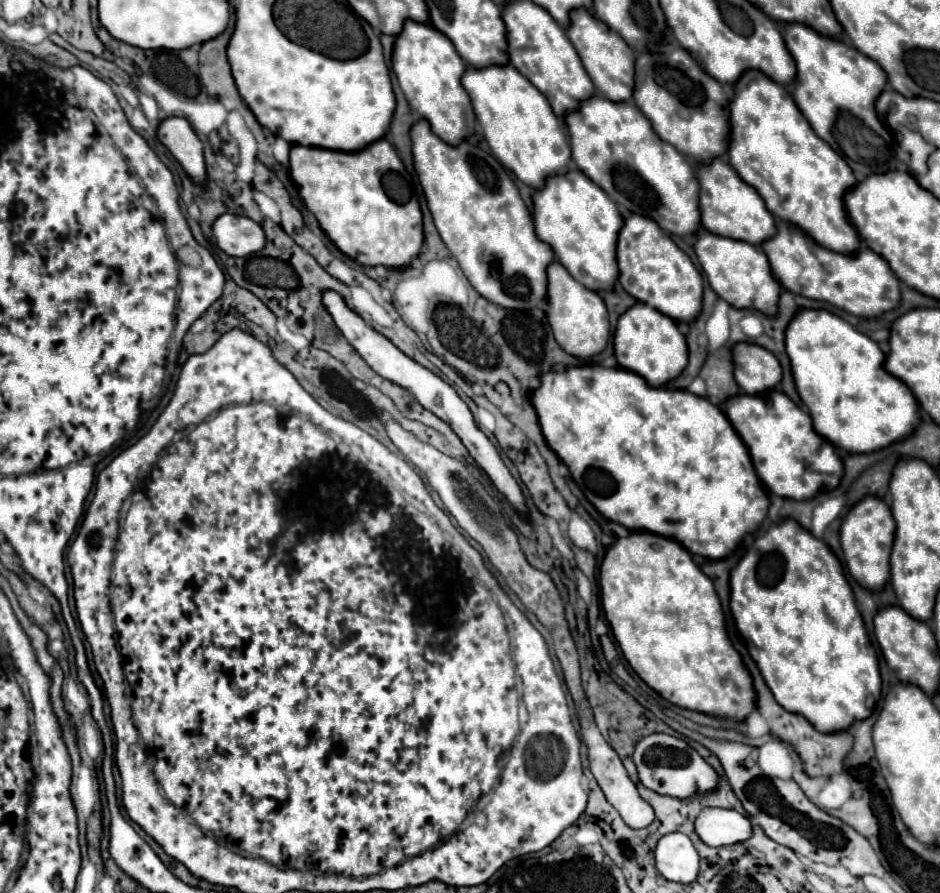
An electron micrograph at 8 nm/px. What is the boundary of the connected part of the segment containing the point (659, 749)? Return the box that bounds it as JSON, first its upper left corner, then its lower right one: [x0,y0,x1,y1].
[634,734,720,800]

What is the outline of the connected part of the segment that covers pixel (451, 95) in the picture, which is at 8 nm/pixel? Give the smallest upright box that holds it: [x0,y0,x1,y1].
[392,20,474,144]

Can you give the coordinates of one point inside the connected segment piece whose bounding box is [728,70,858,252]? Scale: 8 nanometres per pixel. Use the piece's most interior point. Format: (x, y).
(803, 179)

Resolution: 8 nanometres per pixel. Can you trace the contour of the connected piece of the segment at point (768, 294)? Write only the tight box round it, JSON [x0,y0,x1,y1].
[694,228,780,316]

